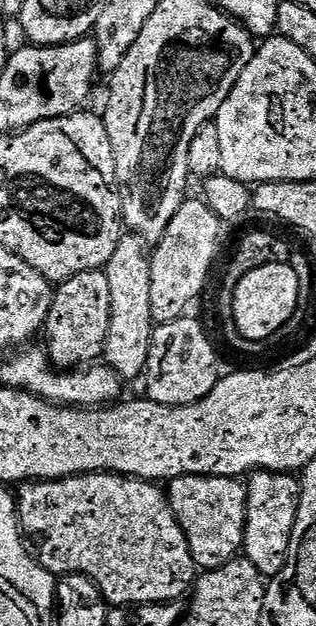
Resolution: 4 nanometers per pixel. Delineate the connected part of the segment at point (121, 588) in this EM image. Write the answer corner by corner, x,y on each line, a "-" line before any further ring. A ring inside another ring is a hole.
112,473
26,482
17,499
21,534
43,569
54,573
79,571
91,577
106,604
172,604
172,599
190,594
199,568
169,508
168,494
157,487
147,479

